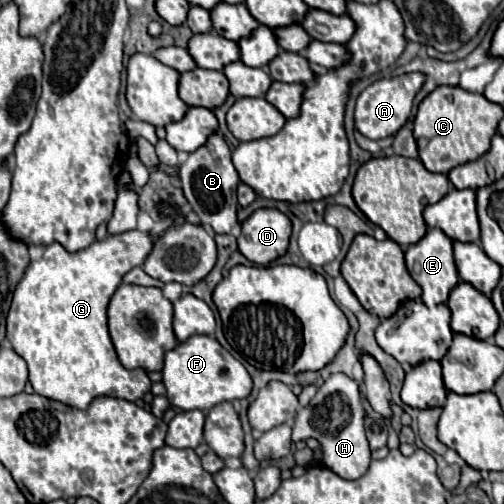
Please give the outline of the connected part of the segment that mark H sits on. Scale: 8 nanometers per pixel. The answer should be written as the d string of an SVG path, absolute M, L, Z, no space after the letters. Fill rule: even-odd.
M342 373L330 375L330 379L316 391L316 397L310 401L310 405L306 409L298 409L296 419L294 419L294 427L292 427L292 441L300 441L300 439L308 439L314 437L322 443L324 447L324 465L330 467L336 475L340 475L342 479L354 481L360 479L370 465L370 449L368 449L368 441L364 435L364 409L360 403L360 391L358 391L358 383L348 379ZM338 393L340 401L344 405L348 405L348 417L338 415L338 421L332 421L332 405L328 405L330 397Z

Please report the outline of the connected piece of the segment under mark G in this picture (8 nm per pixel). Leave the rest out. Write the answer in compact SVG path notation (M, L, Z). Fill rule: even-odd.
M134 229L134 231L124 231L124 233L118 233L118 235L108 235L106 239L94 241L90 247L86 247L86 249L82 249L82 251L76 251L76 253L66 251L60 243L52 243L52 245L46 246L28 246L30 263L20 283L18 283L18 287L16 287L16 291L14 291L12 307L10 307L10 313L8 313L8 339L10 339L12 347L14 347L14 351L26 361L28 373L30 373L30 377L32 377L32 387L34 387L34 391L36 391L38 395L48 397L48 399L54 399L54 401L60 401L60 403L64 403L64 405L68 405L68 407L86 409L94 397L104 397L104 395L106 395L106 397L118 397L118 399L126 399L126 401L136 401L136 399L140 399L140 397L150 389L152 383L150 383L150 379L148 379L148 375L146 375L144 369L128 371L128 369L124 369L124 367L120 365L120 361L118 361L118 357L116 357L116 351L114 351L114 345L112 345L112 339L110 339L110 333L108 333L108 315L106 315L106 313L108 313L108 303L110 303L114 291L122 285L122 277L124 277L130 269L140 267L140 265L146 261L146 257L150 255L152 247L154 247L154 237L152 237L152 233L148 233L148 231L138 231L138 229Z

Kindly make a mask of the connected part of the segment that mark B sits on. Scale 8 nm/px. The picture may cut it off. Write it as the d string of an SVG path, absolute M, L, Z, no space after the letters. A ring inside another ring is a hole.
M220 135L210 137L202 149L190 153L180 169L180 179L184 187L184 197L192 211L198 215L200 223L210 227L214 233L230 233L236 225L236 187L240 183L238 173L230 159L230 147Z

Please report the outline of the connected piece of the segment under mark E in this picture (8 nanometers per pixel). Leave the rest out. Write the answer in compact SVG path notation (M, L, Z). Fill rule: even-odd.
M428 229L428 233L416 245L408 247L406 267L412 279L422 287L422 301L426 307L436 307L440 303L446 303L450 291L460 283L452 253L452 241L440 229Z

